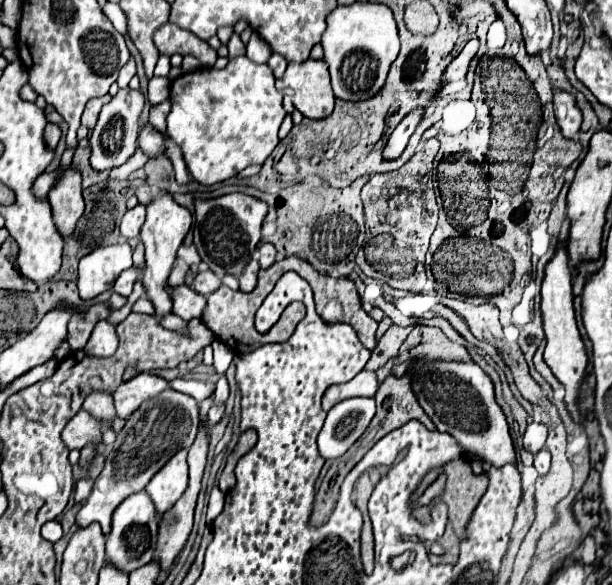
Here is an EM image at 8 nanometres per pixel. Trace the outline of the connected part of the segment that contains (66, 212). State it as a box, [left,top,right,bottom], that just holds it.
[48,166,84,236]

